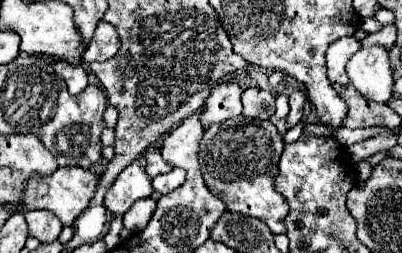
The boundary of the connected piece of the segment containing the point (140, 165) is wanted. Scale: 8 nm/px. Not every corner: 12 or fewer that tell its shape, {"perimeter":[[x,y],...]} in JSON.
{"perimeter":[[144,158],[126,166],[104,196],[114,216],[154,192]]}

